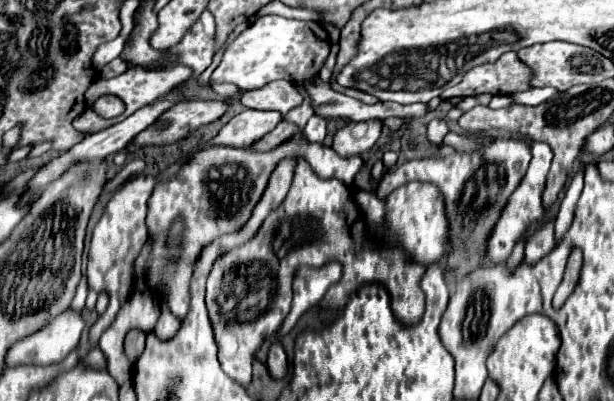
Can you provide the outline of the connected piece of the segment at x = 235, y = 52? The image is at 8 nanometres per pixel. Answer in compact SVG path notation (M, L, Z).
M260 16L246 30L242 30L238 38L226 48L222 62L210 76L210 86L228 82L228 84L236 84L240 90L254 90L282 78L294 82L294 86L304 96L304 104L290 110L286 114L286 120L296 122L300 128L304 128L308 118L312 116L312 106L304 90L304 84L314 76L318 76L322 64L328 58L328 52L330 52L328 32L320 24L288 20L282 16Z

